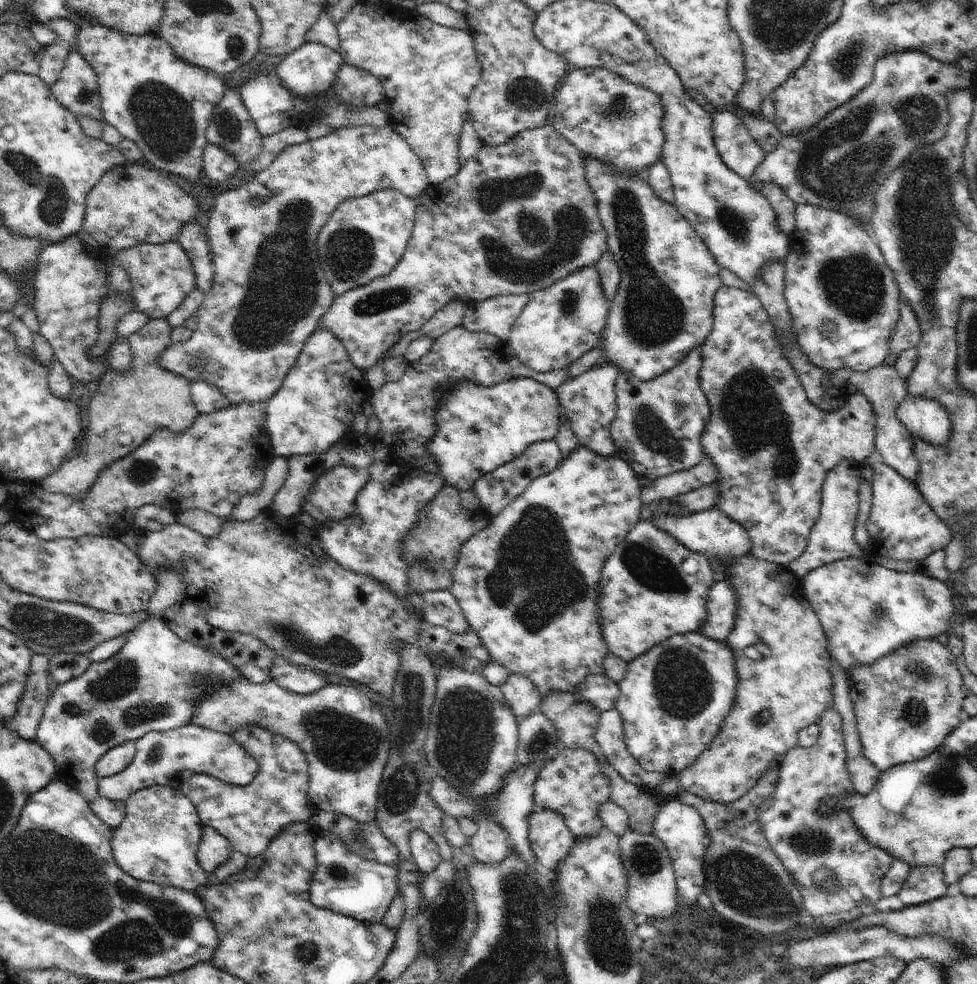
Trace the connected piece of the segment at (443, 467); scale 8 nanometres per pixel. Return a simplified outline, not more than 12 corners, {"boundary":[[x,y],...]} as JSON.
{"boundary":[[530,377],[443,389],[427,451],[448,485],[555,440],[559,396]]}

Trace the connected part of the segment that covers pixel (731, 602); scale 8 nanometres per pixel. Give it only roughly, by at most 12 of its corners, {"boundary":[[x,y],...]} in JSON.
{"boundary":[[725,580],[709,588],[709,618],[698,632],[724,641],[738,608]]}

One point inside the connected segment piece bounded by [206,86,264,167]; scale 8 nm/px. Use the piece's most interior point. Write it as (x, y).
(232, 128)

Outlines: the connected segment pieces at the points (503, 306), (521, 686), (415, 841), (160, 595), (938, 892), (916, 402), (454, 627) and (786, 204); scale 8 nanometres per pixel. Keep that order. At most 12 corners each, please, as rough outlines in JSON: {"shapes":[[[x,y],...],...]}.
{"shapes":[[[529,294],[470,304],[464,328],[506,341]],[[511,674],[500,688],[518,724],[543,701],[528,677]],[[424,831],[409,838],[414,867],[426,877],[441,863]],[[160,570],[147,604],[150,617],[164,619],[167,608],[184,600],[183,573]],[[909,870],[897,894],[905,906],[946,895],[943,870]],[[906,394],[895,415],[914,437],[949,441],[949,413]],[[449,590],[420,596],[424,622],[469,629],[464,611]],[[765,183],[761,194],[773,208],[780,230],[795,229],[795,202],[779,186]]]}

